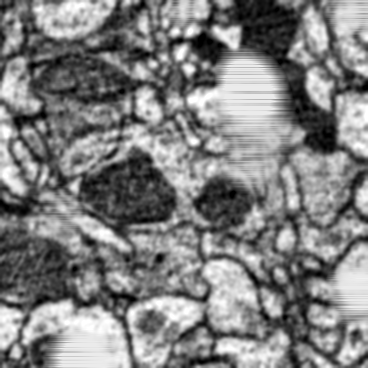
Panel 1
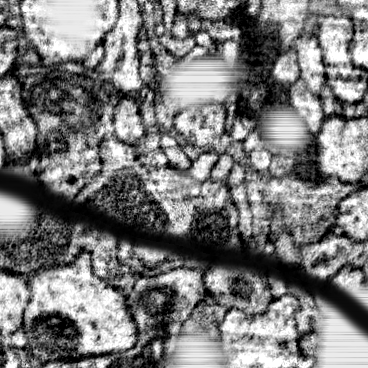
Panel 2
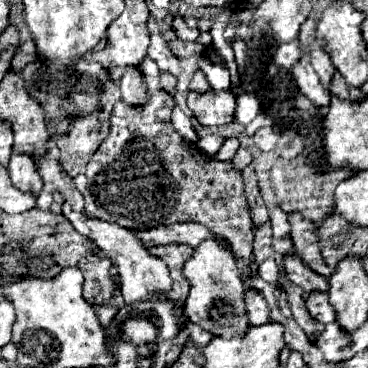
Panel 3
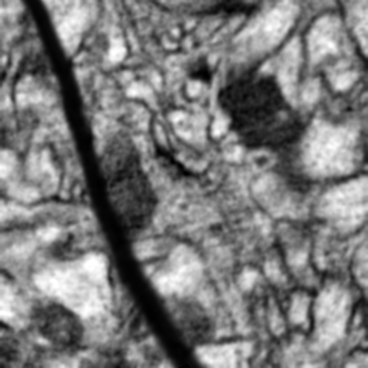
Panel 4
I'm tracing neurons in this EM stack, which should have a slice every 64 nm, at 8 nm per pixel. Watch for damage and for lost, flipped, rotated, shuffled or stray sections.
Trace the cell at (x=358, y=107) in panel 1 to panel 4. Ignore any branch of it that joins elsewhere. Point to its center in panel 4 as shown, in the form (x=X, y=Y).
(x=331, y=150)

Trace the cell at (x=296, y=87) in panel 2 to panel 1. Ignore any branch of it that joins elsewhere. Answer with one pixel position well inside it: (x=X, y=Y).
(x=318, y=85)

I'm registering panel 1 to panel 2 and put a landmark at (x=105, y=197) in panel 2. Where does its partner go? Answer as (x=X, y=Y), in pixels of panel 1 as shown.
(x=118, y=170)

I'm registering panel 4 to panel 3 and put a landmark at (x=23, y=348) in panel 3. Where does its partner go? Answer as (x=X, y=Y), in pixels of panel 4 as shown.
(x=49, y=333)

